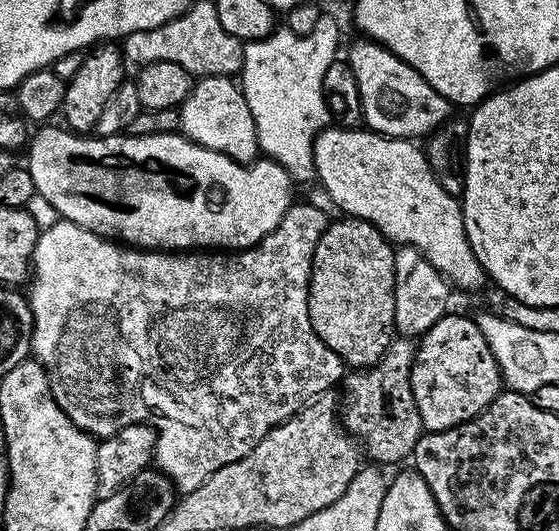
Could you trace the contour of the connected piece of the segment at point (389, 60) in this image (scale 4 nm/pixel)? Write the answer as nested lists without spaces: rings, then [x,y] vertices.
[[[365,37],[350,47],[348,62],[360,93],[362,102],[362,118],[365,126],[377,135],[388,135],[392,139],[408,139],[411,141],[429,137],[451,118],[452,104],[412,65],[408,65],[400,57],[392,54],[388,48]]]

